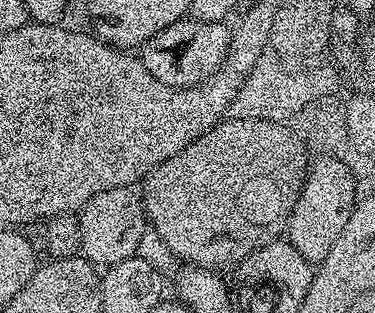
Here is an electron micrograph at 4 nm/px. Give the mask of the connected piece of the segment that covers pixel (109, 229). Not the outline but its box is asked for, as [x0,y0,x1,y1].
[78,188,147,268]

